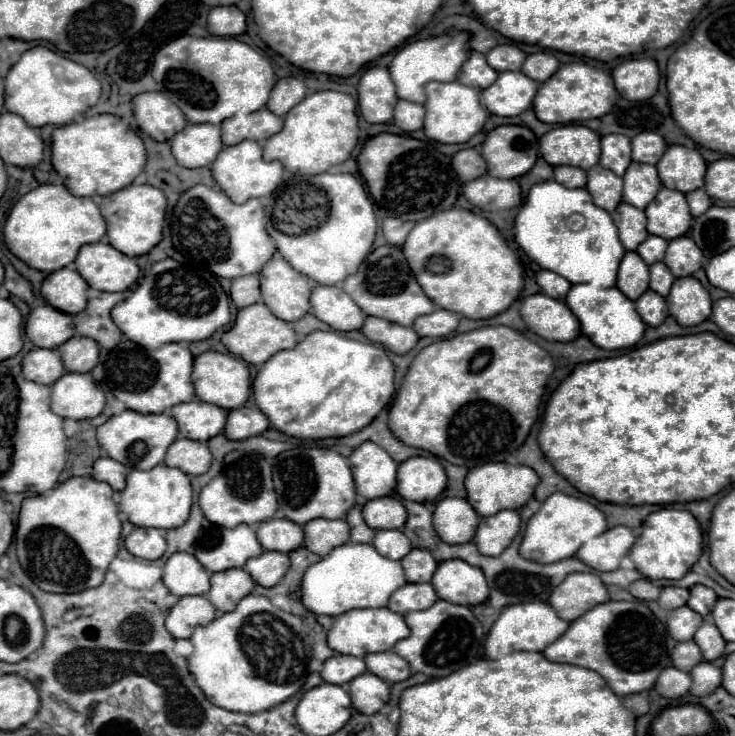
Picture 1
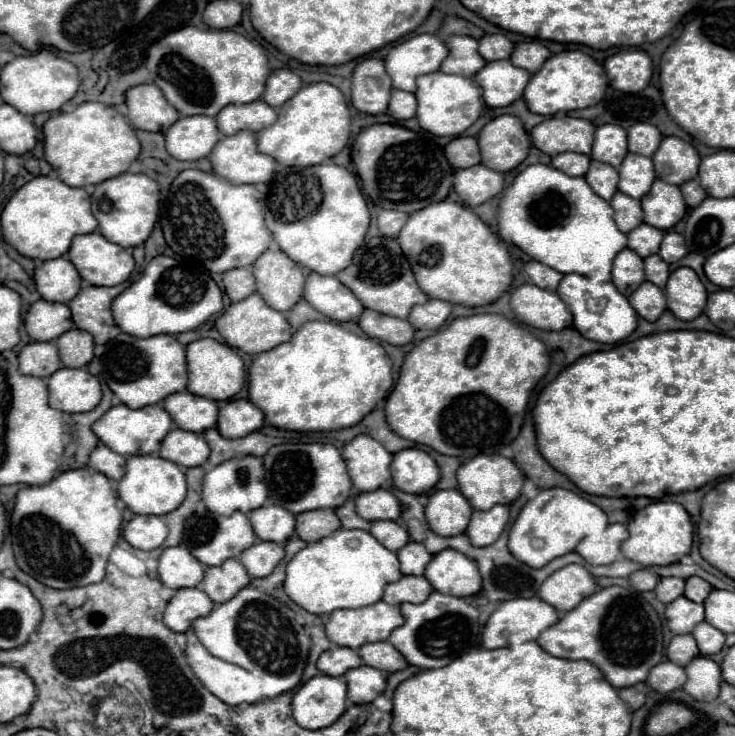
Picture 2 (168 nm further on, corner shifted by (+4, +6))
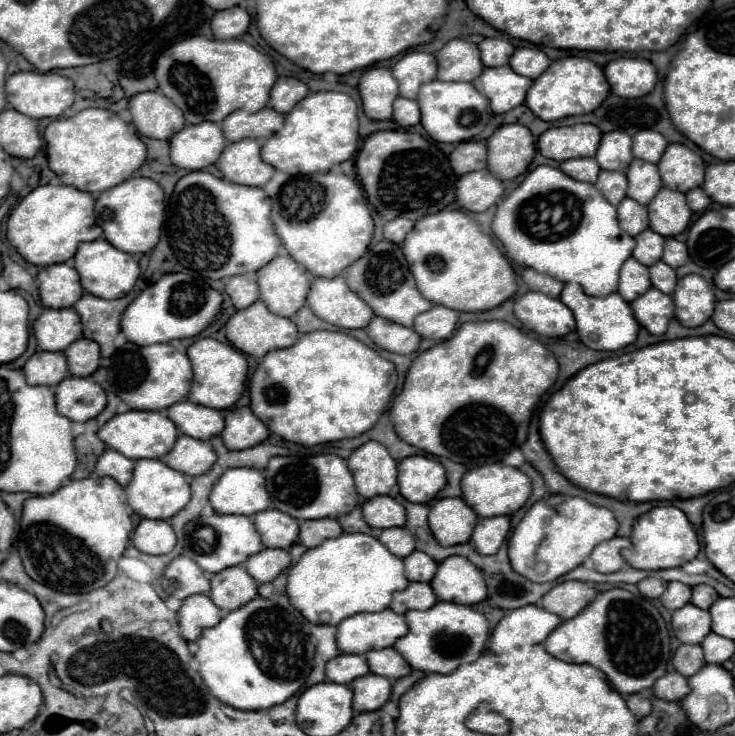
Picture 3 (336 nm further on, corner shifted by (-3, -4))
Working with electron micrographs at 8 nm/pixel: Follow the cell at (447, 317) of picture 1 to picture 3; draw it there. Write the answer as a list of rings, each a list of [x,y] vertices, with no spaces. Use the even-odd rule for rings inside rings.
[[[434,305],[430,311],[424,311],[414,319],[414,331],[420,337],[442,341],[454,333],[456,319],[458,313],[454,309],[448,309],[444,305]]]

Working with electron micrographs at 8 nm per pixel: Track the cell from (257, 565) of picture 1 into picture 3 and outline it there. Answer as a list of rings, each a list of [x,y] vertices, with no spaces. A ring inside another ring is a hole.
[[[262,549],[256,555],[250,555],[244,563],[246,571],[258,583],[274,581],[290,565],[290,555],[284,549]]]

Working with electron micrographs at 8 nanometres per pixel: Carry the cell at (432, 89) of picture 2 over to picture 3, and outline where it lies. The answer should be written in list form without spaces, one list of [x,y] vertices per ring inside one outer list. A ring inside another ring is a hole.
[[[428,81],[420,87],[418,105],[422,113],[422,125],[426,133],[440,143],[460,143],[474,139],[488,123],[488,99],[480,95],[472,83],[446,83],[446,81]]]

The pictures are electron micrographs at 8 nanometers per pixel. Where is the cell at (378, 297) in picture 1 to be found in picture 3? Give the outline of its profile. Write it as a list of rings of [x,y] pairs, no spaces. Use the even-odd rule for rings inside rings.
[[[388,241],[376,243],[356,263],[352,263],[348,271],[344,271],[344,277],[348,281],[348,287],[352,287],[356,295],[360,291],[360,299],[364,299],[378,317],[390,319],[394,323],[412,327],[414,317],[428,311],[428,307],[432,307],[432,303],[424,299],[416,289],[414,277],[402,255],[402,249],[396,243],[388,243]]]

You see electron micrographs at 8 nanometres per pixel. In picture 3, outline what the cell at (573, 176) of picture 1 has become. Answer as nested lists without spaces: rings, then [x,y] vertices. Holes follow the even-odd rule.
[[[580,157],[580,159],[562,161],[560,169],[566,175],[570,175],[572,179],[586,181],[586,183],[594,183],[596,177],[598,177],[598,173],[600,173],[600,167],[598,167],[596,159],[592,159],[592,157]]]

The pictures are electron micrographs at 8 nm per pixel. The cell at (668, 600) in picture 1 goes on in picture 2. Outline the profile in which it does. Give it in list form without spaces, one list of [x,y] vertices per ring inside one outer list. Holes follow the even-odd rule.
[[[665,577],[657,583],[655,587],[655,595],[661,603],[671,603],[677,597],[681,597],[685,591],[685,581],[679,577]]]

